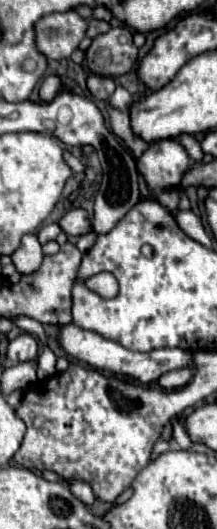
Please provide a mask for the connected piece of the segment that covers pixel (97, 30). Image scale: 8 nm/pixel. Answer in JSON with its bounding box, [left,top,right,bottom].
[86,19,110,39]

